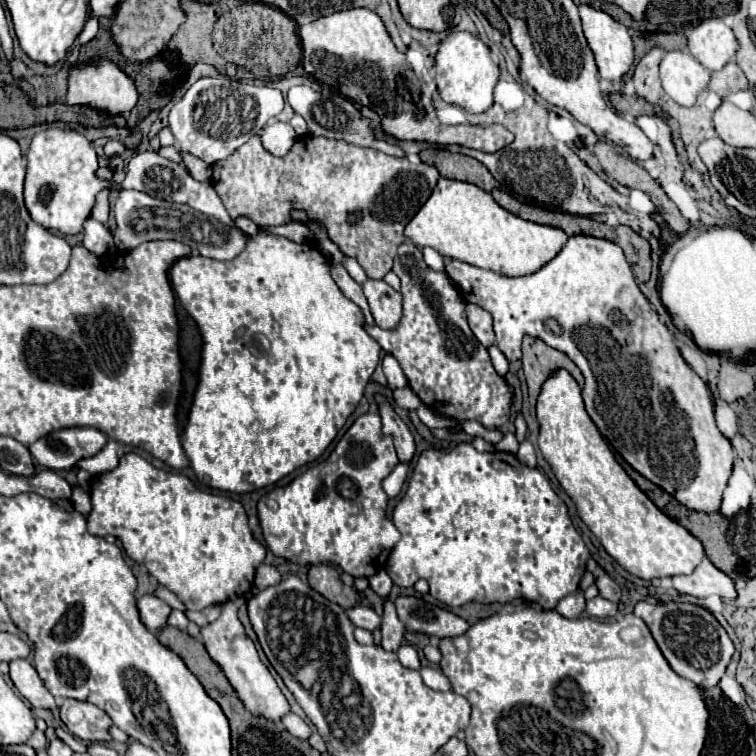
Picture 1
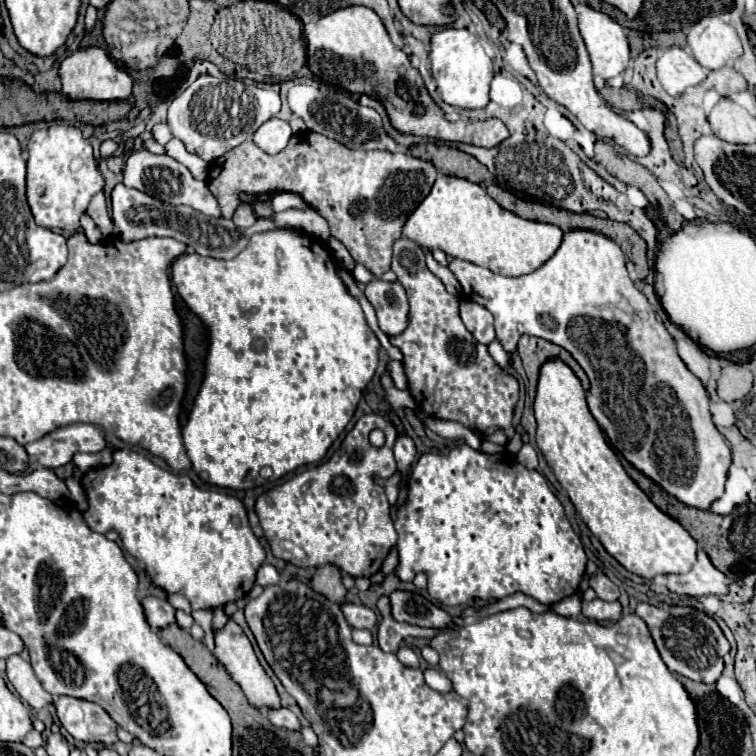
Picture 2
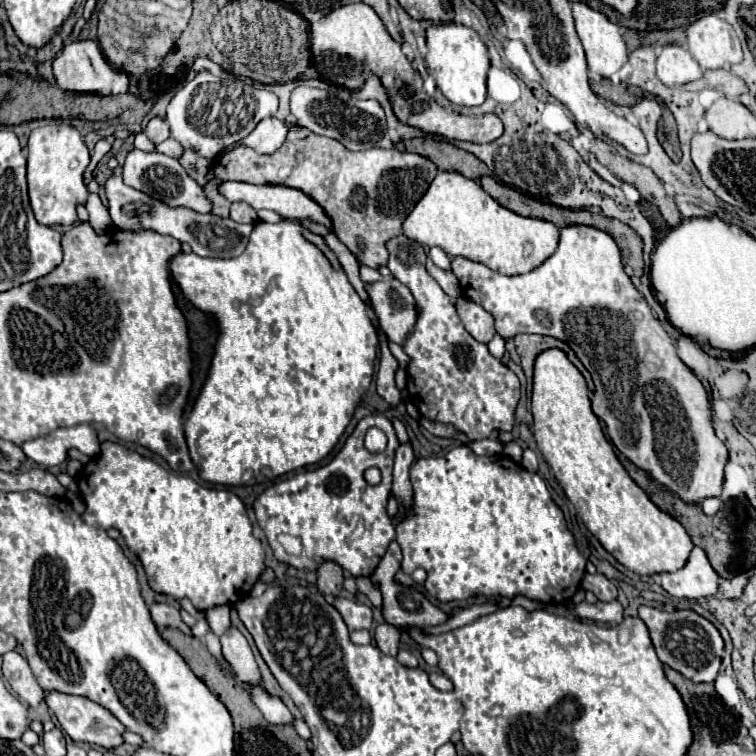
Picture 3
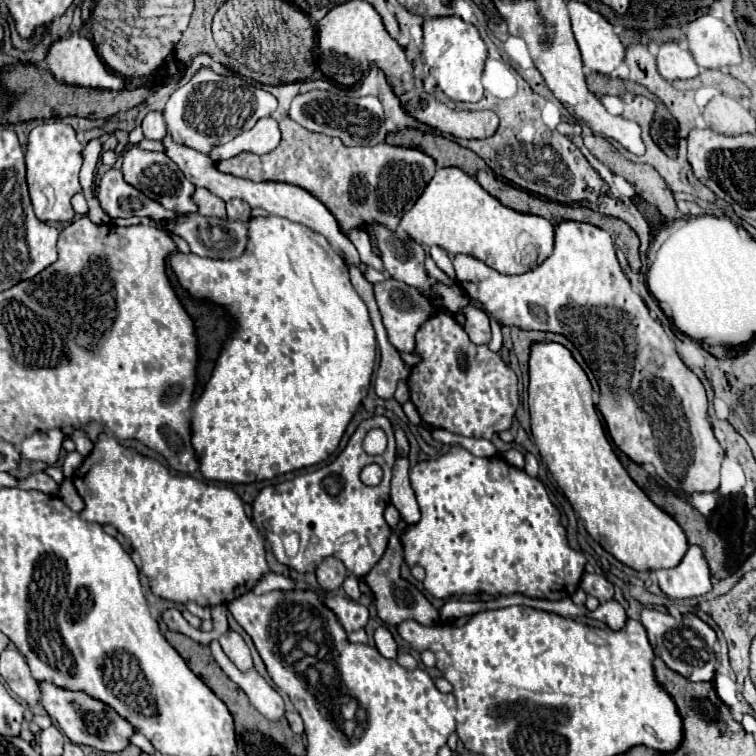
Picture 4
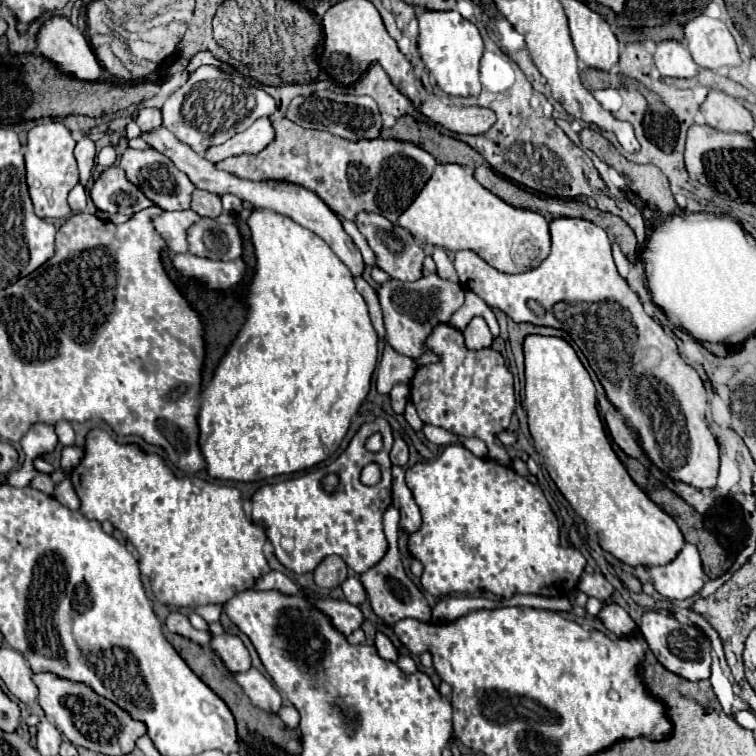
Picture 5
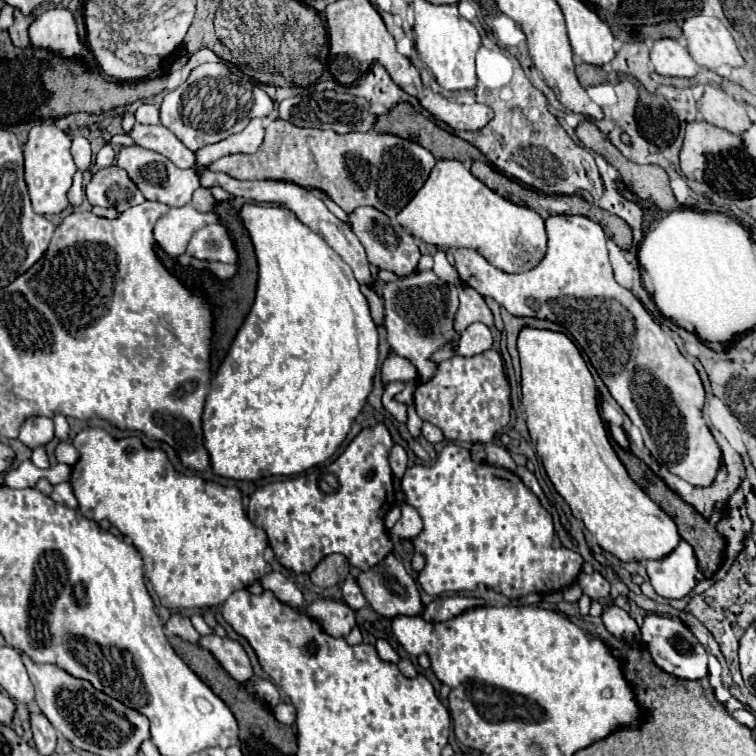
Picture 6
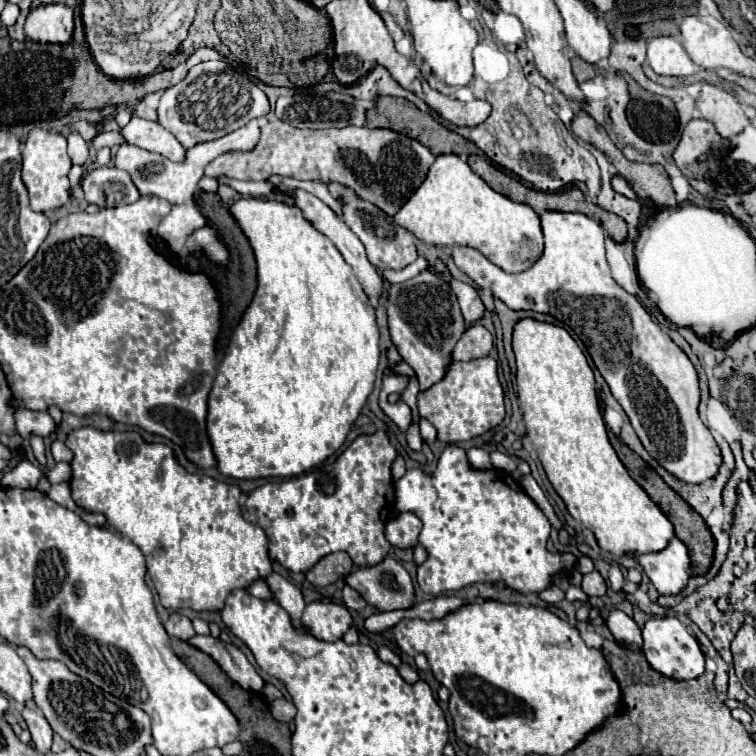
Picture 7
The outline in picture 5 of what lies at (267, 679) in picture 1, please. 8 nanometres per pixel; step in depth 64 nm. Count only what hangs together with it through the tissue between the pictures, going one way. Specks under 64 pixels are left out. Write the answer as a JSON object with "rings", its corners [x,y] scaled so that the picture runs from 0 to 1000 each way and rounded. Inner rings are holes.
{"rings":[[[307,839],[283,841],[278,854],[291,865],[299,881],[307,881],[307,886],[325,889],[331,884],[331,865],[315,841],[307,841]]]}

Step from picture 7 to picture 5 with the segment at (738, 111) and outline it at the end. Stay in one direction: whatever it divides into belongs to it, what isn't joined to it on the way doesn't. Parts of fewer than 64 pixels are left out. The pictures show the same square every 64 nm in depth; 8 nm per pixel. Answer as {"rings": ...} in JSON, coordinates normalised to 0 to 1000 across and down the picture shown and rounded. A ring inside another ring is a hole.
{"rings":[[[939,122],[929,138],[934,164],[952,175],[995,175],[995,151],[968,127],[958,122]]]}

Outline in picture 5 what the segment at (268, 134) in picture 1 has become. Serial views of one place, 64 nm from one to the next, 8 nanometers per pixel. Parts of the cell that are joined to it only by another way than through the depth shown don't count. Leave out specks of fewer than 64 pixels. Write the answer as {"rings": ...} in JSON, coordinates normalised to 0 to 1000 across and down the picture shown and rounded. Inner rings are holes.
{"rings":[[[344,156],[328,172],[304,183],[299,190],[275,196],[272,210],[284,217],[307,206],[317,206],[317,204],[341,204],[362,185],[362,180],[365,175],[360,169],[357,156]]]}

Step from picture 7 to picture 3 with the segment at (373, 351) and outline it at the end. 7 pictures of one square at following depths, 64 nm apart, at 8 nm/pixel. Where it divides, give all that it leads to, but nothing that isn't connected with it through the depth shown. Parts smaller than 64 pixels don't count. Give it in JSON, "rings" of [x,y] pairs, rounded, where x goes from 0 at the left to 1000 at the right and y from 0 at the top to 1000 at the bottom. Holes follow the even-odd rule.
{"rings":[[[376,291],[368,296],[341,294],[331,312],[328,328],[315,341],[276,341],[262,339],[257,333],[238,333],[225,344],[225,360],[228,360],[230,370],[235,373],[246,397],[251,402],[257,402],[262,410],[283,418],[288,426],[288,434],[291,434],[288,455],[283,460],[283,471],[280,471],[278,489],[275,489],[275,500],[270,505],[270,513],[267,513],[267,519],[251,545],[251,553],[246,558],[246,566],[243,566],[251,606],[262,622],[262,630],[272,638],[294,640],[294,643],[333,643],[341,635],[347,635],[344,622],[349,616],[360,619],[360,632],[365,632],[378,624],[386,624],[399,616],[418,614],[418,611],[429,608],[439,598],[439,593],[447,585],[447,579],[452,577],[452,571],[458,569],[479,521],[487,516],[487,511],[492,505],[497,460],[500,460],[500,442],[484,418],[484,405],[476,397],[476,392],[471,389],[471,384],[466,381],[466,376],[460,373],[458,360],[452,357],[442,333],[431,325],[429,315],[407,307],[399,296],[392,296],[384,291]]]}

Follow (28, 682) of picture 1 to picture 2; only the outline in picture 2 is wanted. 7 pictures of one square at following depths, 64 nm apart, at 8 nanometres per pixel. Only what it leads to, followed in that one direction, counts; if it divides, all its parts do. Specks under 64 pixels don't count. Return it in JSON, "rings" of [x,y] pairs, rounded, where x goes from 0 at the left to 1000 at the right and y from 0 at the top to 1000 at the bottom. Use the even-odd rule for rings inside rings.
{"rings":[[[21,865],[8,873],[8,894],[21,915],[29,921],[29,926],[34,926],[45,939],[69,931],[69,921],[56,910],[40,876],[34,876],[29,868]]]}

